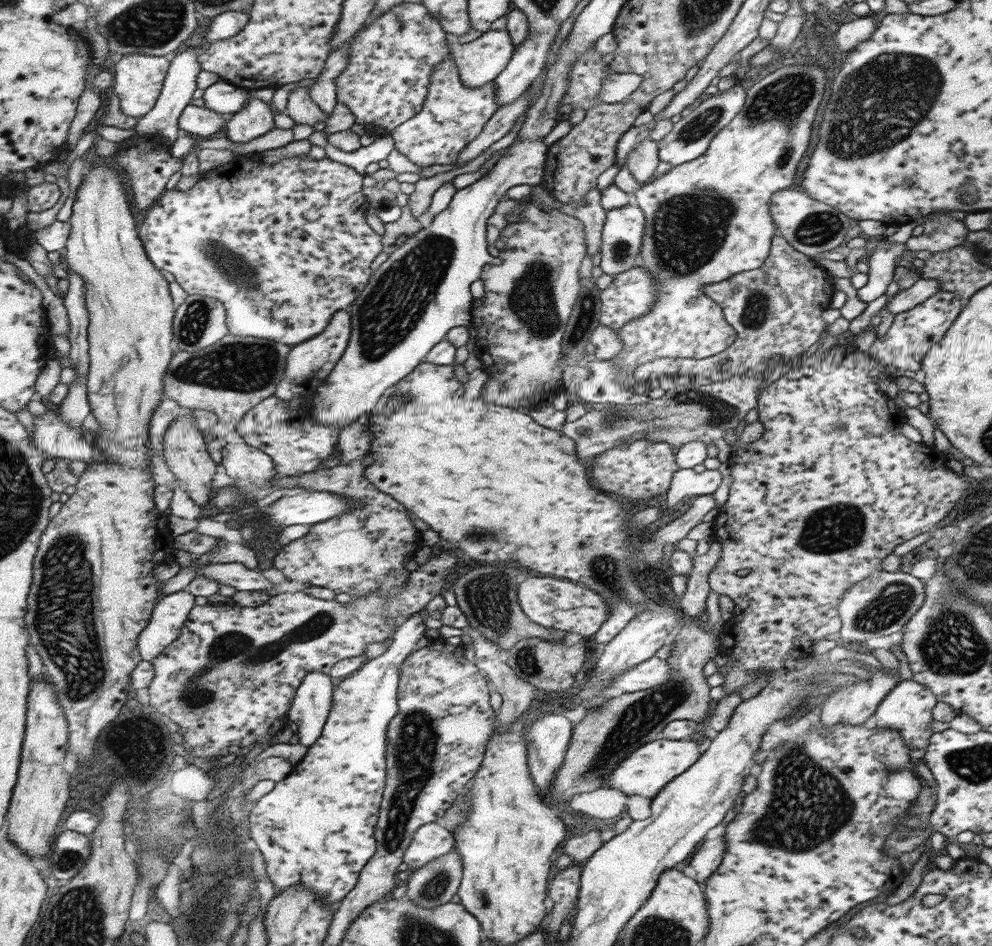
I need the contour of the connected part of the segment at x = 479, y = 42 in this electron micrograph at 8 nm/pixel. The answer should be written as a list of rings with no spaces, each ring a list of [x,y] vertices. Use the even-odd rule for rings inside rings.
[[[489,30],[467,44],[448,44],[458,73],[467,87],[487,84],[505,68],[514,51],[505,30]]]

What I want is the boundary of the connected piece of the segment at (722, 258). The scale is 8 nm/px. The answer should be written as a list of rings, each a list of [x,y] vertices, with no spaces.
[[[807,61],[783,65],[760,78],[746,90],[741,110],[715,133],[701,156],[671,167],[667,173],[641,184],[634,192],[636,205],[644,216],[639,250],[641,267],[658,280],[658,287],[650,311],[614,330],[622,346],[611,359],[618,366],[616,381],[623,388],[630,390],[639,381],[630,376],[640,364],[649,360],[659,357],[707,358],[725,350],[735,340],[735,329],[723,318],[720,306],[707,300],[702,286],[727,280],[741,271],[753,270],[761,266],[769,254],[771,237],[777,230],[768,211],[768,202],[774,192],[793,184],[795,164],[799,164],[809,146],[809,124],[815,118],[825,86],[823,70],[817,68],[817,64]]]

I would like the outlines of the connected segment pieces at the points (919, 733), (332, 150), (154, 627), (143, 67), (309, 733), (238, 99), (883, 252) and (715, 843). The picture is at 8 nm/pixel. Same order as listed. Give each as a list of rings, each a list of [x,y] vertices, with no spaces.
[[[913,679],[900,680],[877,705],[873,713],[873,718],[875,718],[873,726],[883,728],[883,730],[897,731],[905,746],[911,751],[923,749],[928,745],[928,738],[933,734],[929,730],[933,721],[931,711],[935,703],[935,695],[926,686]]]
[[[390,134],[377,135],[377,139],[366,147],[361,147],[355,152],[345,152],[331,143],[325,145],[327,157],[335,162],[355,168],[363,176],[367,175],[367,166],[385,160],[396,149],[395,139]]]
[[[183,590],[162,597],[151,612],[151,620],[141,632],[138,649],[141,658],[152,661],[182,633],[187,617],[195,606],[195,595]]]
[[[127,54],[116,60],[112,91],[117,94],[123,116],[129,121],[133,116],[145,117],[151,113],[151,110],[154,110],[164,89],[171,63],[165,56],[151,56],[149,54]]]
[[[311,671],[298,688],[289,721],[298,725],[299,743],[313,746],[325,730],[330,712],[334,708],[337,681],[324,672]]]
[[[222,80],[206,88],[203,99],[204,106],[207,109],[223,114],[224,116],[232,116],[239,114],[247,106],[250,96],[249,90],[235,86],[235,83]]]
[[[881,238],[870,243],[870,254],[865,258],[868,266],[867,282],[856,290],[857,300],[874,301],[881,296],[894,275],[895,258],[899,258],[906,247],[903,244],[889,244]]]
[[[724,838],[705,840],[697,846],[697,851],[690,856],[689,864],[695,870],[695,881],[706,882],[707,877],[718,867],[723,856]]]

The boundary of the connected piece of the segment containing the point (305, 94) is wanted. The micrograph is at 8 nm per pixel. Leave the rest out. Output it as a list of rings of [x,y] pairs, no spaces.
[[[310,86],[294,88],[288,96],[286,115],[296,124],[315,126],[317,122],[325,122],[329,117],[311,98]]]

